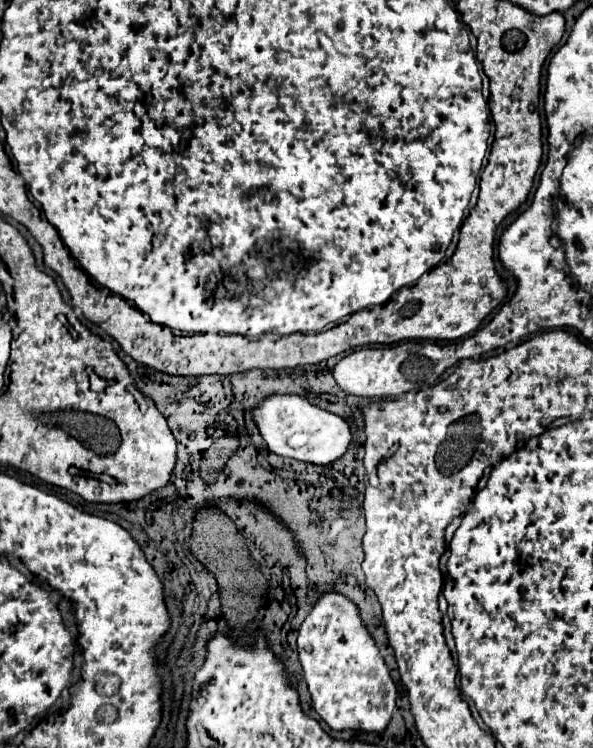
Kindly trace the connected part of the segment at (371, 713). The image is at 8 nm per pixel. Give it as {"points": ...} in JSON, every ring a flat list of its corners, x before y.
{"points":[[337,590,323,592,309,612,309,616,303,620,299,638,297,638,297,648,299,648,299,660,305,672,305,680,311,692,313,708,315,712,327,722,329,728,333,730,361,730,361,732,383,732,391,720,393,708,395,708,395,698,397,698,397,686,393,678,389,676,389,668,369,634,361,614,359,606,353,604,345,594]]}

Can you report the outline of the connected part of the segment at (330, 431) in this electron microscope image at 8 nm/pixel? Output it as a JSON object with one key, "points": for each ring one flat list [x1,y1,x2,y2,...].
{"points":[[271,394,253,408,253,420,273,454,295,458,309,464,331,464,345,454,351,434,343,418,311,404,297,394]]}

